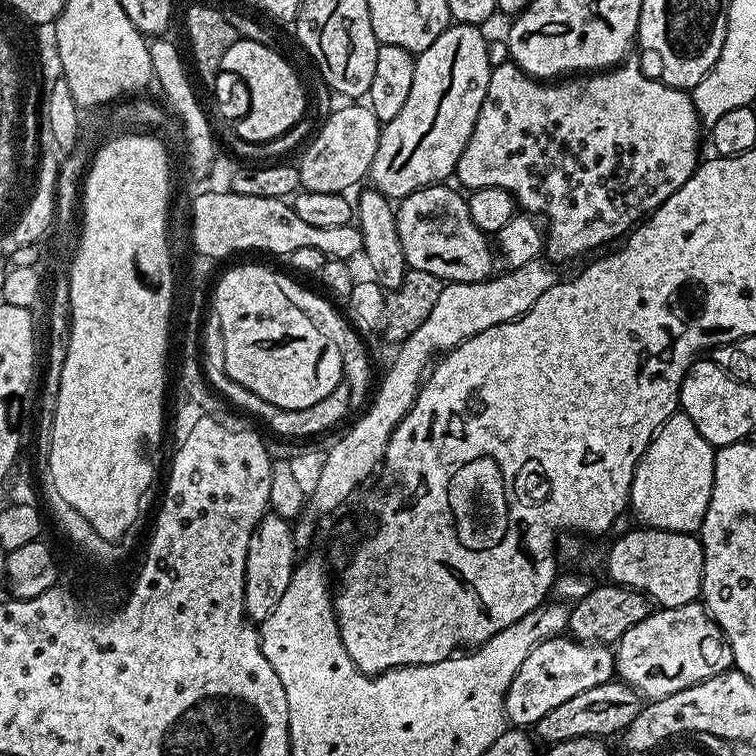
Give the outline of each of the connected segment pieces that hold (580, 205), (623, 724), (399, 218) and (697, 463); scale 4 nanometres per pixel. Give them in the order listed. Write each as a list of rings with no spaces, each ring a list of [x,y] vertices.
[[[628,58],[615,68],[591,74],[572,74],[555,82],[536,80],[526,75],[517,64],[505,62],[495,65],[492,69],[490,86],[486,86],[486,98],[482,102],[482,110],[478,110],[478,118],[474,122],[470,142],[466,142],[466,150],[462,150],[462,158],[458,158],[454,176],[455,179],[460,179],[461,189],[501,188],[506,190],[525,213],[542,218],[546,225],[544,252],[553,265],[560,266],[563,260],[572,260],[583,252],[595,253],[600,250],[595,248],[600,248],[611,240],[619,241],[637,224],[651,216],[658,206],[662,206],[662,202],[666,202],[666,198],[670,198],[674,190],[682,187],[686,178],[694,174],[696,165],[701,159],[700,131],[702,131],[702,125],[691,95],[685,89],[670,86],[661,79],[645,76],[640,69],[639,59]]]
[[[609,682],[602,686],[594,686],[594,690],[582,690],[582,694],[562,702],[550,714],[543,716],[534,725],[534,736],[537,741],[544,740],[545,745],[557,744],[568,738],[586,738],[598,736],[609,738],[615,734],[623,733],[624,729],[638,718],[642,707],[642,697],[626,683]]]
[[[441,182],[438,184],[432,184],[429,188],[419,188],[414,190],[408,196],[403,197],[395,205],[396,210],[396,225],[398,226],[398,242],[402,242],[402,254],[406,258],[409,268],[414,270],[426,270],[426,274],[434,274],[434,278],[445,282],[451,282],[453,284],[461,284],[462,282],[478,282],[479,280],[487,280],[493,275],[494,269],[492,269],[492,256],[494,260],[494,248],[490,243],[489,237],[482,230],[478,230],[478,226],[474,226],[474,218],[470,218],[470,210],[468,209],[467,199],[462,195],[455,187],[447,188],[447,183]]]
[[[677,410],[652,437],[648,449],[638,462],[628,495],[630,512],[640,519],[637,521],[641,525],[650,528],[661,528],[667,532],[699,533],[706,514],[706,506],[710,506],[710,494],[714,486],[715,457],[716,449],[710,442],[706,442],[706,438],[702,438],[702,434],[698,434],[698,426],[690,422],[685,412]]]

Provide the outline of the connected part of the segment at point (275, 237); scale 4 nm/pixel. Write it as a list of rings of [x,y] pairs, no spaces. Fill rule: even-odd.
[[[232,191],[232,248],[238,249],[240,254],[247,254],[253,248],[256,252],[273,252],[280,258],[286,258],[294,250],[306,250],[313,248],[323,252],[325,257],[351,261],[352,256],[359,257],[362,252],[362,234],[359,227],[347,224],[346,226],[333,226],[330,230],[322,230],[322,226],[310,226],[294,214],[291,203],[287,199],[275,196],[251,196],[250,194],[238,194]]]

